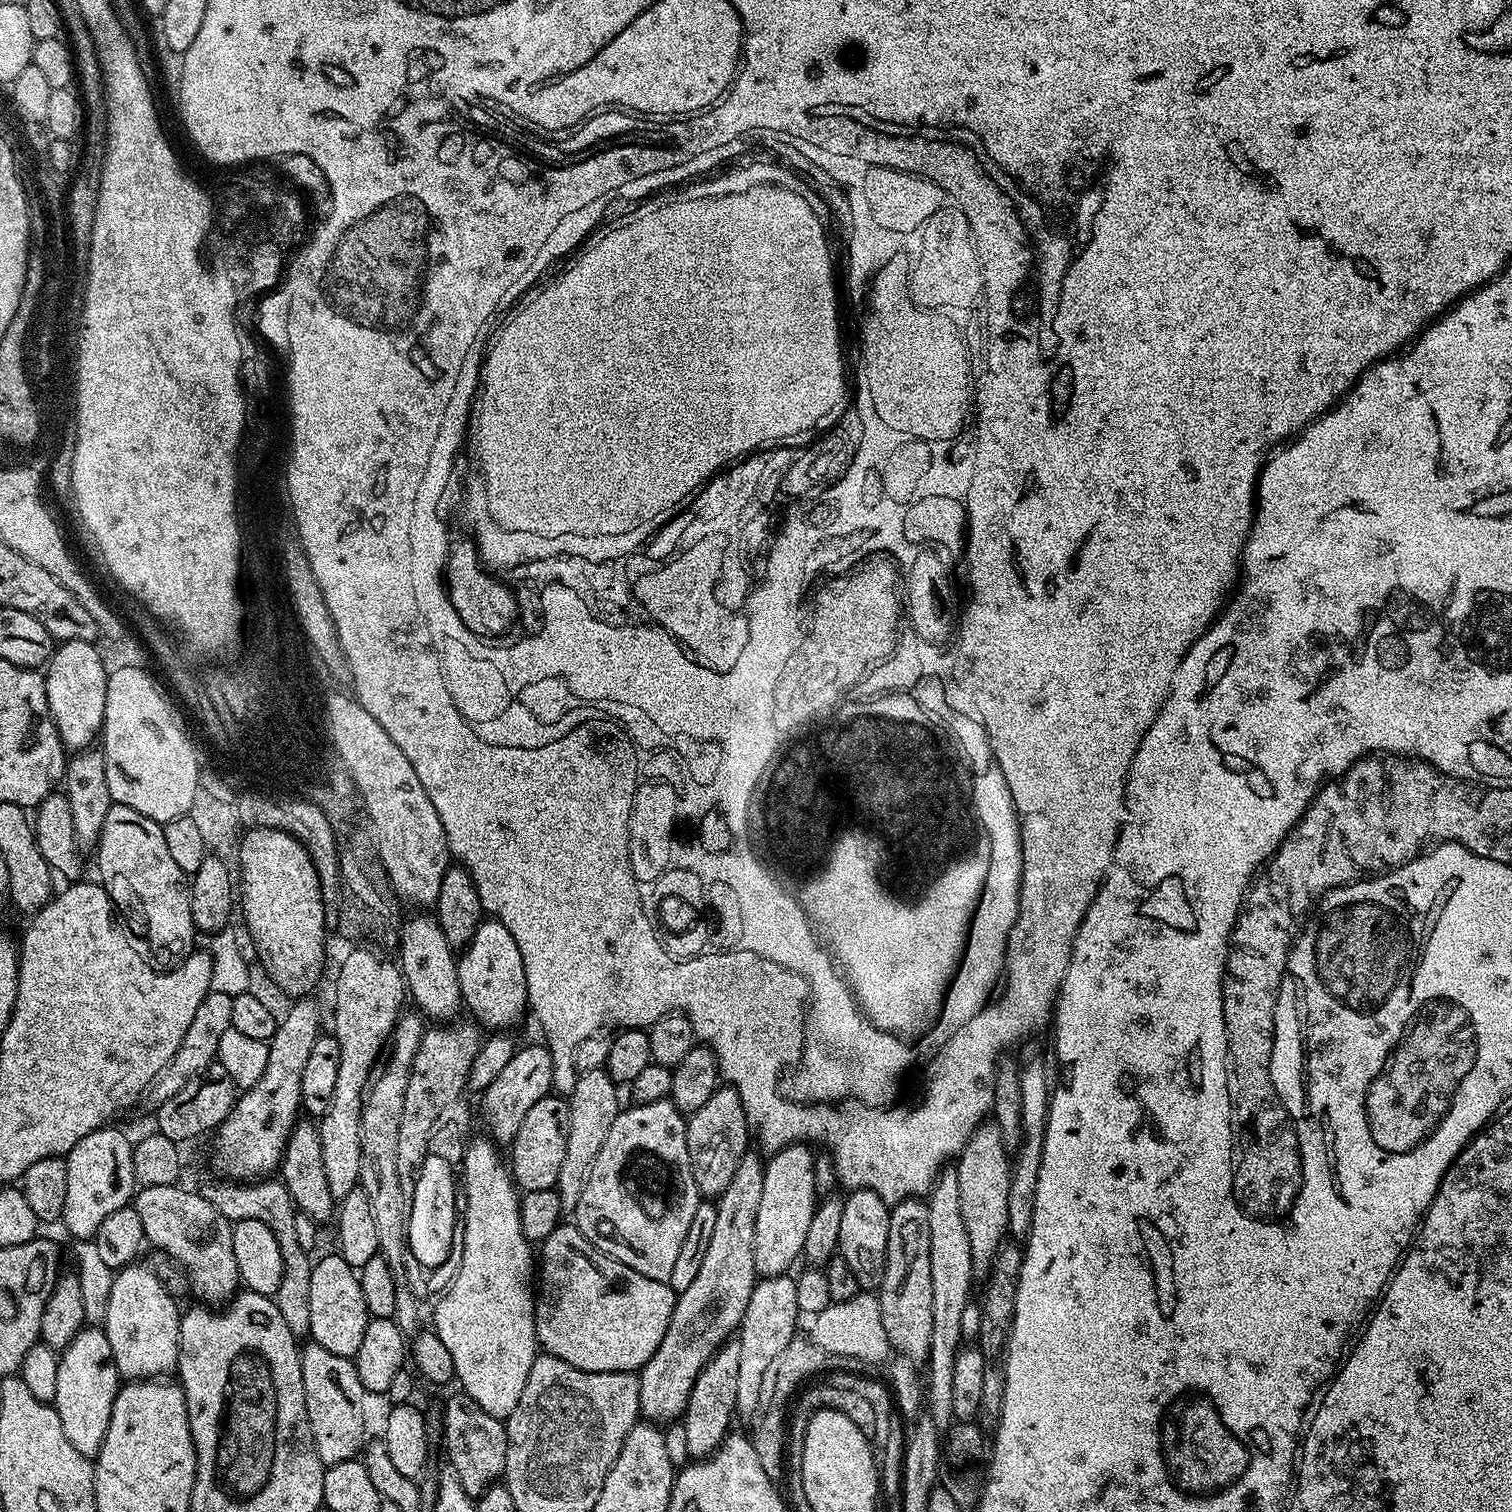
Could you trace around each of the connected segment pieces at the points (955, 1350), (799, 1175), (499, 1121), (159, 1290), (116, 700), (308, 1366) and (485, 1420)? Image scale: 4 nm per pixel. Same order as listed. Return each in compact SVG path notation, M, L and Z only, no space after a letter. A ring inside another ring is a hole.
M945 1170L936 1177L926 1203L930 1218L930 1286L934 1289L934 1327L930 1330L930 1350L926 1361L926 1400L936 1427L947 1430L954 1423L954 1366L964 1340L962 1310L970 1302L971 1296L968 1295L974 1281L970 1237L966 1234L966 1222L962 1222L962 1193L958 1190L955 1170Z
M804 1142L786 1146L767 1157L762 1199L754 1222L754 1262L761 1277L783 1276L796 1259L801 1259L810 1218L818 1203L814 1190L814 1162L813 1149Z
M537 1042L529 1048L524 1046L517 1047L516 1053L510 1058L510 1062L506 1062L505 1068L498 1073L498 1078L494 1078L494 1082L490 1082L490 1086L482 1094L484 1100L484 1120L488 1123L491 1139L497 1145L511 1145L512 1140L518 1134L518 1126L522 1126L522 1118L526 1118L527 1112L534 1106L534 1102L538 1102L543 1096L549 1095L553 1091L552 1075L554 1074L554 1066L550 1062L550 1052L543 1043Z
M147 1263L128 1264L116 1272L114 1286L110 1286L110 1307L106 1310L102 1327L112 1347L116 1368L125 1381L160 1378L175 1369L178 1358L178 1330L182 1315L182 1308L179 1306L178 1300L167 1292Z
M123 667L122 670L108 673L106 714L102 729L104 773L113 804L130 806L130 810L138 810L138 814L146 814L146 818L166 825L171 820L188 815L191 810L202 764L196 761L196 748L176 713L177 705L168 696L169 701L164 697L165 689L156 685L155 678L148 671L147 667Z
M314 1342L303 1345L300 1353L302 1386L306 1398L306 1414L318 1450L325 1466L357 1459L366 1443L364 1436L364 1399L366 1393L358 1378L355 1363L349 1357L330 1354L326 1346Z
M457 1391L457 1396L452 1396L444 1404L444 1452L448 1455L447 1463L454 1470L458 1482L462 1482L462 1490L473 1498L479 1498L492 1484L503 1477L506 1466L506 1446L508 1445L508 1429L505 1421L499 1416L486 1414L474 1398L470 1398L464 1391Z

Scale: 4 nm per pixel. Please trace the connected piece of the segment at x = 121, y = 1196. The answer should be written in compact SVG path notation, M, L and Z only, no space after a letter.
M105 1126L86 1134L64 1160L66 1166L66 1204L62 1224L76 1240L91 1240L95 1237L98 1226L106 1219L106 1214L122 1210L133 1203L137 1191L132 1157L133 1141L116 1126Z

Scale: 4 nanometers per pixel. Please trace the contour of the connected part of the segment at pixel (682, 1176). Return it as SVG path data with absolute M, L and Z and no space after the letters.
M671 1099L646 1100L625 1107L614 1118L598 1158L594 1158L594 1170L586 1190L574 1213L574 1223L591 1244L598 1246L606 1255L618 1262L646 1274L646 1278L668 1281L678 1259L678 1250L682 1250L682 1241L686 1239L686 1230L694 1222L694 1210L702 1203L694 1174L690 1170L690 1154L686 1146L685 1117L672 1105Z

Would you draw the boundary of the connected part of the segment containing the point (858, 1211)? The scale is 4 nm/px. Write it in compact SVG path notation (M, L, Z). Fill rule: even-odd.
M858 1188L849 1191L844 1196L844 1209L842 1210L842 1227L838 1233L839 1256L850 1262L850 1270L854 1270L854 1278L858 1278L861 1289L879 1289L884 1271L886 1270L886 1242L890 1238L890 1206L878 1196L873 1188Z

